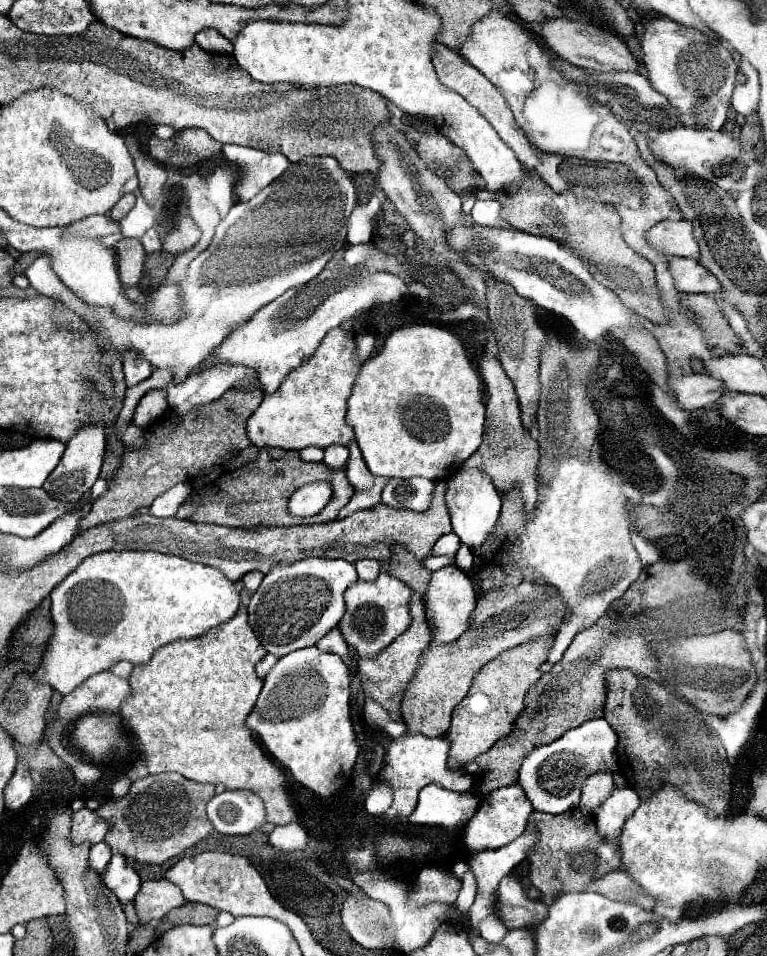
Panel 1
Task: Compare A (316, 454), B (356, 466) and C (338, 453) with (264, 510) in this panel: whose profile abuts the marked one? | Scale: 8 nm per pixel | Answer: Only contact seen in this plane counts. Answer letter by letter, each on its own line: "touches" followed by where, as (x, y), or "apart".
A: touches (306, 461)
B: touches (349, 480)
C: touches (331, 469)

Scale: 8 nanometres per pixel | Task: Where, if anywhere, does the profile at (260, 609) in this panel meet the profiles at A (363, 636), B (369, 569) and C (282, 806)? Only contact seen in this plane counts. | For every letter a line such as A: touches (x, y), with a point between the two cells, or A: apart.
A: touches (344, 602)
B: touches (355, 571)
C: touches (254, 630)

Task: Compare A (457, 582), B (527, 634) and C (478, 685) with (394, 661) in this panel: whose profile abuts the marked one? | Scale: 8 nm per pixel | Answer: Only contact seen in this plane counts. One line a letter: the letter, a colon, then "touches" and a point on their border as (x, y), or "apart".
A: touches (428, 623)
B: touches (416, 667)
C: apart

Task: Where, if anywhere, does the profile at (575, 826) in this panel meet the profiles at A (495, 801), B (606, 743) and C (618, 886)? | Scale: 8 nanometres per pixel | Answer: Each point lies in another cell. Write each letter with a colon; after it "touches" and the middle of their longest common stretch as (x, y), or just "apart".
A: touches (527, 820)
B: touches (551, 813)
C: touches (600, 877)

